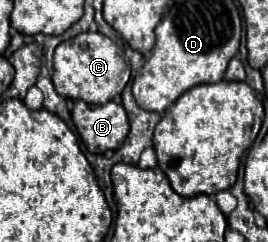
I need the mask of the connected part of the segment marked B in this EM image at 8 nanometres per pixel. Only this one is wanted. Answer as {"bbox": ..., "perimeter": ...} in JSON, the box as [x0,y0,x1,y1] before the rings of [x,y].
{"bbox":[71,100,129,154],"perimeter":[[[75,100],[71,114],[77,132],[91,154],[105,154],[107,150],[117,150],[129,134],[127,112],[121,104],[107,102],[97,106]]]}

